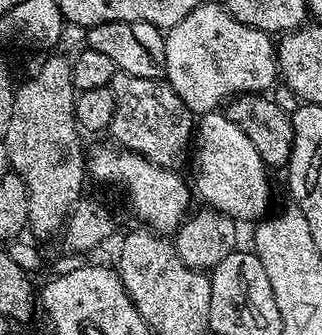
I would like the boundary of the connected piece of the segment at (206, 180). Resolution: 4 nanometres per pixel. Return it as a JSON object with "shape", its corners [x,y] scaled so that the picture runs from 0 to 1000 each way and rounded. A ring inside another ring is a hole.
{"shape":[[[665,331],[621,346],[606,379],[606,460],[593,493],[596,481],[593,540],[634,609],[705,639],[739,666],[792,666],[832,639],[842,600],[832,496],[804,451],[783,436],[780,415],[705,355],[696,334]]]}

